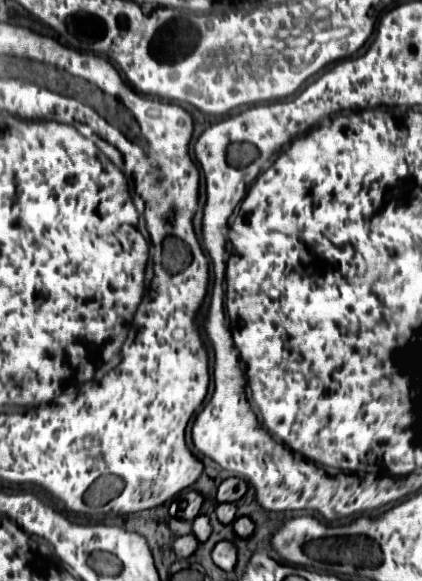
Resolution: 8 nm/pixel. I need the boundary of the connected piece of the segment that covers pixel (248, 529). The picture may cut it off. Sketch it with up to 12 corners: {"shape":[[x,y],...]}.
{"shape":[[236,518],[232,522],[234,534],[248,538],[254,532],[250,518]]}

